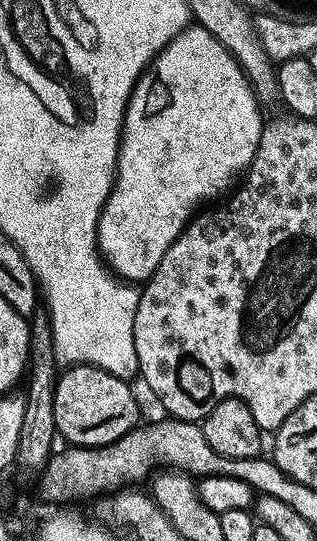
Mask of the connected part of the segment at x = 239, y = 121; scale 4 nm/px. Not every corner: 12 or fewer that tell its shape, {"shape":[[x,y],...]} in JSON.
{"shape":[[180,32],[123,121],[99,253],[152,279],[250,167],[252,80]]}

